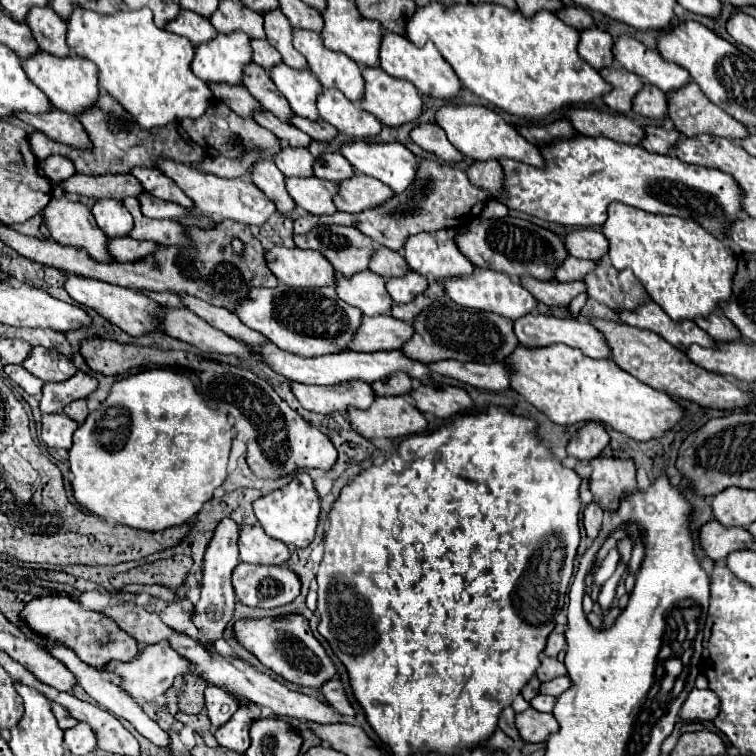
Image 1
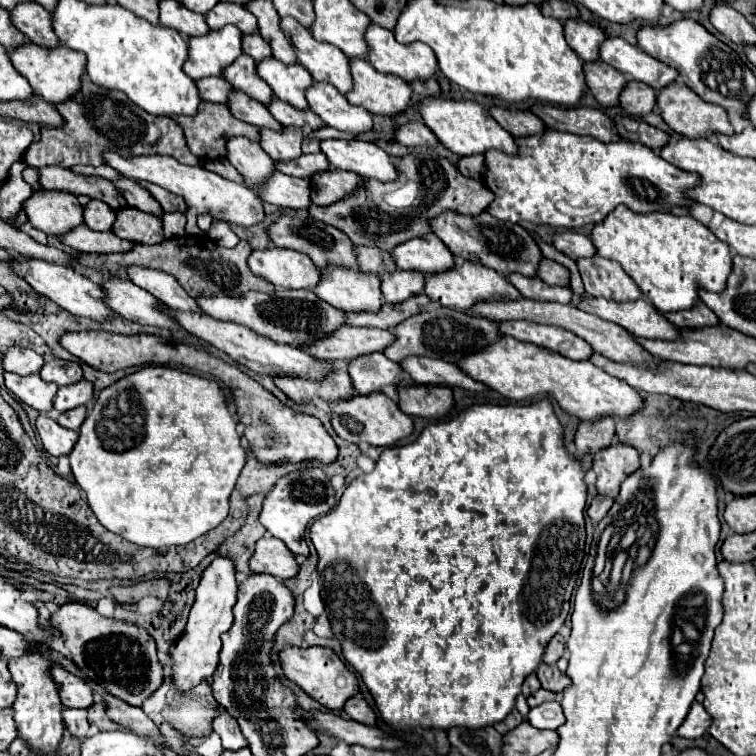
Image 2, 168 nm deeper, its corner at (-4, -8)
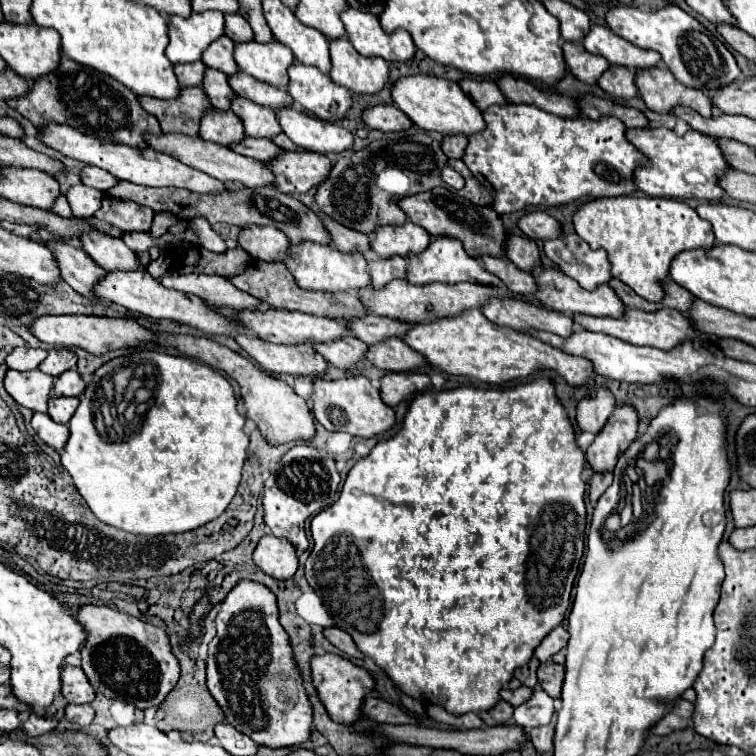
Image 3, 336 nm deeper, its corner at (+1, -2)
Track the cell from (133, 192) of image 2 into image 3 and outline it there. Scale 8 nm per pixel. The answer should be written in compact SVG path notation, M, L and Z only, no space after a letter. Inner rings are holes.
M84 166L82 170L82 184L96 188L96 190L110 190L112 186L116 186L116 182L120 182L118 178L112 178L112 174L108 174L106 170L100 170L96 166Z

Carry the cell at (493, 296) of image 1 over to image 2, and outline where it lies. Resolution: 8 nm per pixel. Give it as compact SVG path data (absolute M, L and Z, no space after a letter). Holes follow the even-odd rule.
M455 258L455 266L451 270L437 272L437 274L425 274L423 292L433 302L437 302L441 306L451 306L457 310L469 310L479 300L499 300L499 298L515 300L521 296L517 292L517 288L513 288L513 284L509 284L507 278L503 278L495 270L485 268L479 262L471 262L471 260L463 260L463 258Z

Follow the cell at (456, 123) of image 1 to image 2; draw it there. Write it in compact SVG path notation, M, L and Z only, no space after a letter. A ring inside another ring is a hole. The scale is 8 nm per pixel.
M425 98L419 106L423 122L437 136L437 140L459 156L469 156L473 152L485 152L489 148L497 148L507 154L515 154L517 146L513 136L501 128L489 114L487 108L473 100L443 100L443 98Z

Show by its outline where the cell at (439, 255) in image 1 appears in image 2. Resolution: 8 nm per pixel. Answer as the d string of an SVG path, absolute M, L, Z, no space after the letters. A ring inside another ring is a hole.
M435 234L411 238L395 246L391 254L401 270L437 272L453 264L453 254L445 248L445 244Z

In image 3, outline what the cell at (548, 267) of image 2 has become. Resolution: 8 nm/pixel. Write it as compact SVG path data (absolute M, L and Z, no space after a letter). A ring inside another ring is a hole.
M510 236L506 242L506 256L526 272L532 272L536 266L542 264L540 250L534 240L522 238L522 236Z

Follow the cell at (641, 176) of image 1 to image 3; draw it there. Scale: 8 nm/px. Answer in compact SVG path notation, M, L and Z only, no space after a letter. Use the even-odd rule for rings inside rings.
M506 104L492 106L484 110L484 120L488 128L480 134L472 134L468 140L468 150L464 154L464 162L472 176L492 194L492 208L498 214L512 214L524 210L528 206L564 206L576 202L580 198L616 198L638 192L634 182L634 168L638 164L648 164L648 158L632 146L626 138L626 126L622 120L614 116L602 116L600 120L590 118L560 118L544 112L536 106L526 104Z

